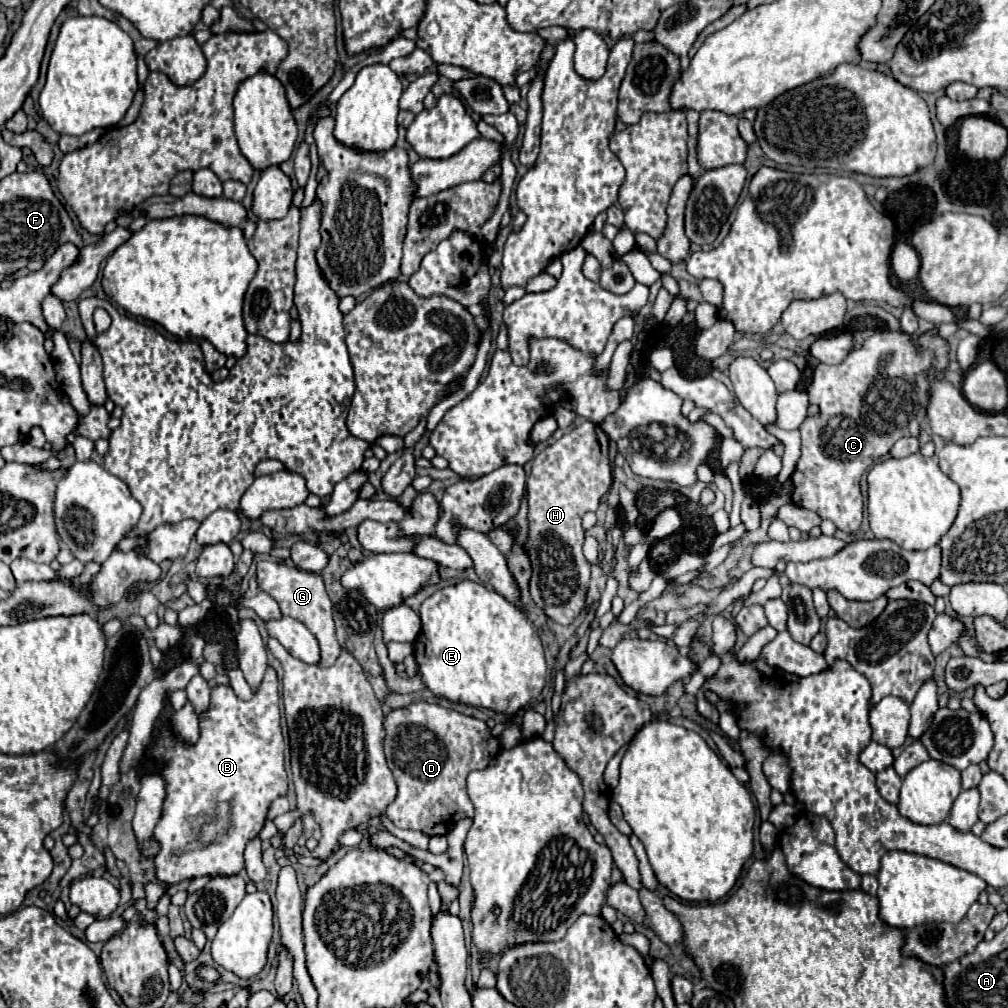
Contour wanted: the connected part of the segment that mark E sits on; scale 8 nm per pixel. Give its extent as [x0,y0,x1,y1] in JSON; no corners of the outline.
[414,580,548,720]

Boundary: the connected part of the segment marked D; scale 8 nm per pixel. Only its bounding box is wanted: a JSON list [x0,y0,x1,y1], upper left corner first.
[384,702,492,836]

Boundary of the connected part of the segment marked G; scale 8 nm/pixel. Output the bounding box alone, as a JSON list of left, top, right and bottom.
[256,560,342,666]

